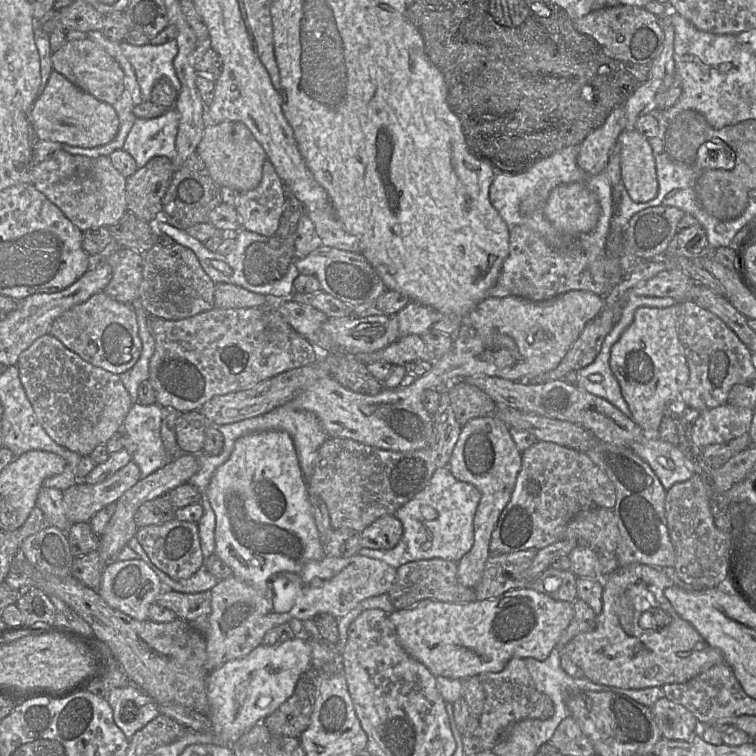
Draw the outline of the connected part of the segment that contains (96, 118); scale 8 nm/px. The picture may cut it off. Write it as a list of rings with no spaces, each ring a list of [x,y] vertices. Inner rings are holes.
[[[53,70],[43,91],[32,107],[32,118],[39,140],[66,143],[81,148],[94,148],[111,142],[119,121],[112,105],[99,101]]]

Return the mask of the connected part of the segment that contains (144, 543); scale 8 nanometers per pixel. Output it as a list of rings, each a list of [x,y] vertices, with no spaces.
[[[173,518],[162,525],[148,525],[138,528],[135,538],[151,563],[174,580],[191,577],[203,564],[197,523]]]

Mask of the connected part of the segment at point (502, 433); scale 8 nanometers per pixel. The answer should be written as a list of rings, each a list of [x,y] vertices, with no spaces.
[[[495,416],[474,418],[462,427],[448,468],[456,479],[472,484],[481,492],[473,521],[473,546],[457,562],[457,579],[465,587],[474,589],[481,581],[485,563],[490,556],[492,532],[514,491],[521,459],[522,452],[513,441],[509,427]]]

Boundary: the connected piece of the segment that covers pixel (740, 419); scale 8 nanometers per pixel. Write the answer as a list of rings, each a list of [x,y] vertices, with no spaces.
[[[728,402],[700,411],[692,426],[693,441],[698,447],[704,448],[749,433],[753,414],[754,409],[733,406]]]

